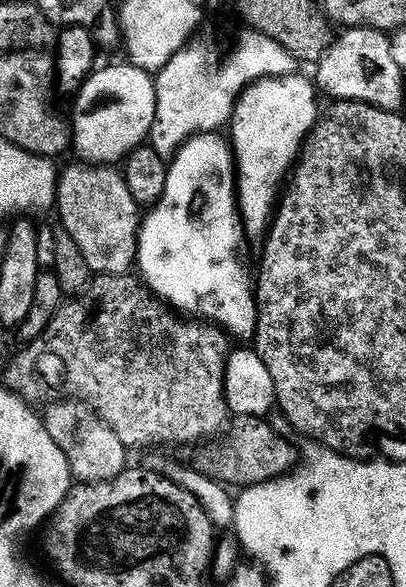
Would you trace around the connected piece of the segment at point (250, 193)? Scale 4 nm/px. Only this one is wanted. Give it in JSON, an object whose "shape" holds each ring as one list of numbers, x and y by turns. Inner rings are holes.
{"shape":[[297,71,286,77,267,77,255,82,241,96,234,113,232,148,236,158,237,201,247,230,267,228,266,193,272,192,274,185,285,179,286,172,293,167,294,160,306,141,306,136,308,141,315,132,320,93,311,78,309,81,301,75]]}

